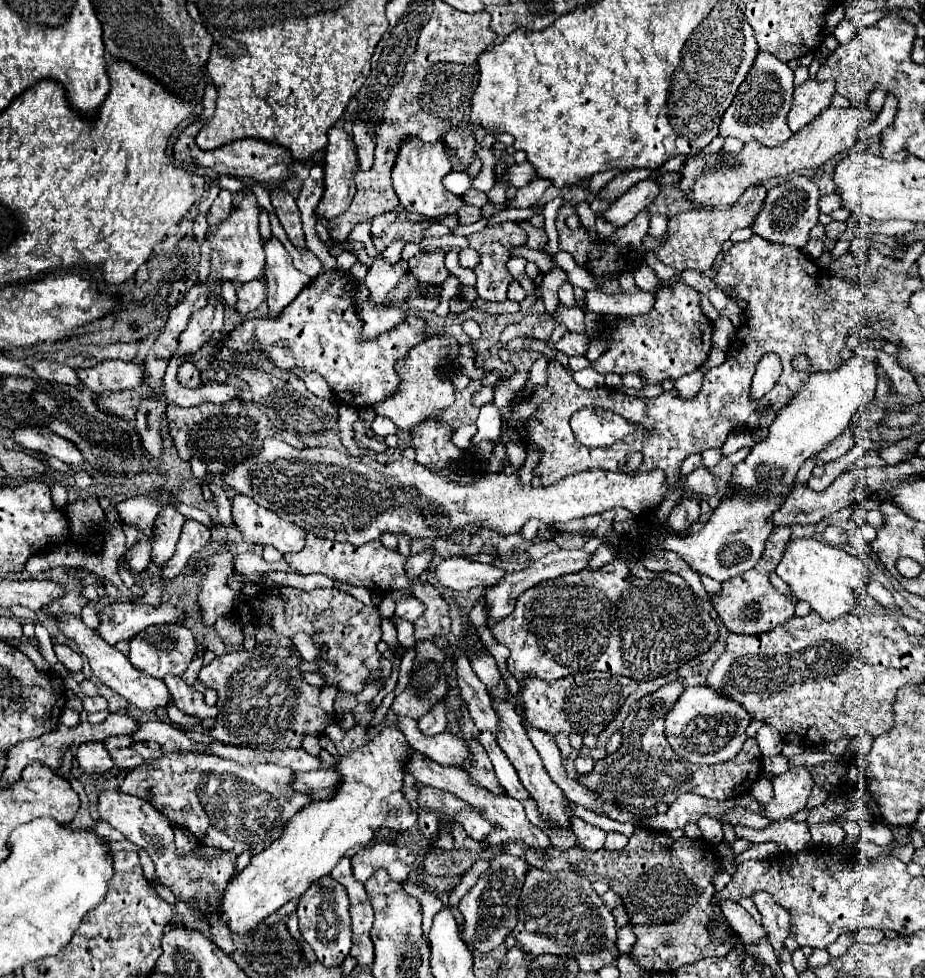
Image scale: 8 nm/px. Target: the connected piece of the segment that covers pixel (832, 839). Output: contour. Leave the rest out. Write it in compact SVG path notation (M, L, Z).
M825 822L825 824L817 824L817 826L811 826L811 838L813 838L813 844L817 846L831 846L831 844L841 844L843 842L843 828L839 824L833 824L833 822Z

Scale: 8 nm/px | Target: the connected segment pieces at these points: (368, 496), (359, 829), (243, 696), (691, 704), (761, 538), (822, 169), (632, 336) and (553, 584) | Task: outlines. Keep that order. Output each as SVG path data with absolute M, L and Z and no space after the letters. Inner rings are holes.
M267 438L263 442L263 450L259 456L251 456L247 462L229 468L225 472L225 482L239 490L245 496L251 496L257 504L269 506L271 510L277 510L279 516L285 520L291 520L293 524L301 526L307 532L315 532L323 538L335 540L335 542L351 542L355 546L377 540L381 532L389 530L393 534L409 534L411 538L451 538L451 532L457 528L463 528L465 524L477 522L489 530L497 530L499 534L513 534L523 528L523 524L533 516L539 518L545 524L551 522L567 522L573 518L583 518L589 514L599 514L609 508L629 508L633 514L639 514L647 508L657 508L669 488L665 488L665 476L663 470L655 468L651 472L641 472L635 476L621 474L621 472L609 472L609 470L587 470L573 474L569 478L563 478L547 488L531 488L529 484L519 484L517 474L485 474L481 480L475 480L473 484L457 484L451 480L445 480L437 476L435 472L429 472L427 468L419 466L417 462L411 462L407 458L393 460L389 464L379 464L375 458L353 458L349 454L343 454L339 450L331 448L303 448L297 450L277 438Z
M397 726L393 728L383 728L377 738L371 742L363 744L361 748L353 750L345 758L341 758L337 772L343 776L337 794L331 800L315 800L313 804L305 806L295 818L291 818L285 826L285 834L281 840L275 840L269 848L265 848L261 854L253 856L249 866L233 876L233 880L225 886L223 890L223 900L221 900L221 910L231 926L231 932L237 936L253 936L259 926L263 924L265 918L269 918L273 912L277 912L283 904L287 904L293 898L299 898L313 880L327 876L333 866L345 856L345 852L357 844L367 844L377 828L391 828L391 830L407 830L413 828L417 822L417 814L409 810L409 804L403 798L403 760L411 752L409 742L401 734Z
M257 644L255 650L237 650L227 652L223 656L217 656L211 664L203 666L199 672L199 680L203 684L215 688L219 692L217 708L219 716L215 722L215 728L211 730L211 736L215 740L221 740L225 744L233 746L251 746L251 748L299 748L305 734L319 736L323 728L333 722L319 706L319 688L307 684L301 680L299 672L299 654L291 648L273 648L267 644Z
M701 684L701 686L683 690L677 704L667 714L665 736L667 736L667 742L671 744L671 748L685 760L695 762L695 764L713 766L713 764L729 762L741 752L741 748L747 740L745 730L749 724L751 724L749 712L741 704L737 704L731 698L717 694L717 690L709 690L709 686Z
M871 338L859 344L855 356L845 360L837 370L811 374L799 394L777 412L775 422L769 426L767 440L757 442L749 456L733 468L725 484L725 494L703 528L687 536L663 532L661 548L677 552L695 572L707 574L719 582L751 570L759 562L765 542L775 530L769 516L783 506L785 498L795 488L799 466L827 448L829 442L849 426L853 414L873 400L879 348L881 338Z
M829 106L813 122L809 122L809 126L795 132L789 138L789 142L783 142L777 148L767 148L767 146L761 146L759 142L749 142L743 146L743 150L737 156L731 156L731 158L719 162L719 168L715 168L715 172L713 172L713 154L689 158L687 164L681 168L683 178L679 182L679 188L695 204L705 206L705 208L721 208L723 210L723 208L729 208L733 202L737 202L737 198L753 184L761 184L763 180L769 180L773 176L783 176L783 174L803 174L816 180L818 172L820 173L820 182L816 180L816 183L819 184L821 196L831 194L836 188L831 174L841 158L837 155L845 153L857 142L859 130L865 124L873 122L875 116L877 114L871 112L869 106L849 106L849 108Z
M675 282L671 286L659 286L655 290L655 306L641 316L623 316L613 320L601 320L603 332L609 334L609 348L591 362L591 368L599 374L615 372L619 376L639 372L647 382L657 384L663 378L681 378L701 368L713 348L713 324L703 316L698 293L687 284Z
M621 558L607 562L597 570L565 574L541 586L533 586L517 598L513 614L501 622L489 622L491 634L511 650L507 670L521 684L525 678L559 680L579 672L611 672L633 680L653 680L675 672L691 658L709 650L717 638L715 620L697 604L695 596L665 580L641 580L631 574Z

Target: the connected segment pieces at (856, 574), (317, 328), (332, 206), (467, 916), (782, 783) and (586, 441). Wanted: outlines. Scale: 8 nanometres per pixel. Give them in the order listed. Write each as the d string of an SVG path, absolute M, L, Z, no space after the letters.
M813 538L789 540L775 572L783 578L783 582L787 582L791 594L797 600L807 602L823 620L839 620L841 616L851 614L857 598L867 592L869 584L869 572L857 556L835 546L821 544Z
M325 270L317 278L313 278L309 282L309 286L305 286L305 290L301 290L301 294L281 312L281 316L245 320L239 328L235 328L225 338L225 346L235 350L235 352L243 352L243 354L245 352L263 352L281 370L301 368L301 370L307 370L307 372L317 372L327 380L331 392L341 402L347 402L355 410L369 408L375 402L391 398L397 392L399 384L401 384L401 376L395 370L397 362L405 360L409 350L413 346L421 344L431 334L431 328L423 318L411 316L405 322L397 324L395 328L379 334L375 340L361 340L363 320L357 312L357 302L355 302L357 284L355 282L357 280L347 270Z
M341 126L329 130L329 144L325 154L325 194L315 214L331 220L345 212L355 194L355 174L359 172L357 146L353 136Z
M495 856L491 868L479 878L479 882L461 898L459 912L463 914L461 938L467 946L477 950L477 954L487 956L495 946L501 946L517 924L517 902L521 886L525 882L529 864L517 856Z
M789 766L781 776L775 776L773 790L775 798L765 806L765 816L771 820L783 820L805 808L815 778L809 766Z
M582 408L571 416L571 428L575 438L589 448L605 448L611 444L621 442L625 436L635 434L635 432L643 432L643 428L639 428L635 422L629 422L623 416L613 413L608 410L601 410L598 408Z

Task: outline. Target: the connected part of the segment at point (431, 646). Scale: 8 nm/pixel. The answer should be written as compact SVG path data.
M417 642L415 648L417 648L415 664L423 664L423 662L427 662L427 660L435 660L439 666L443 664L445 654L441 652L441 648L435 646L435 642Z

